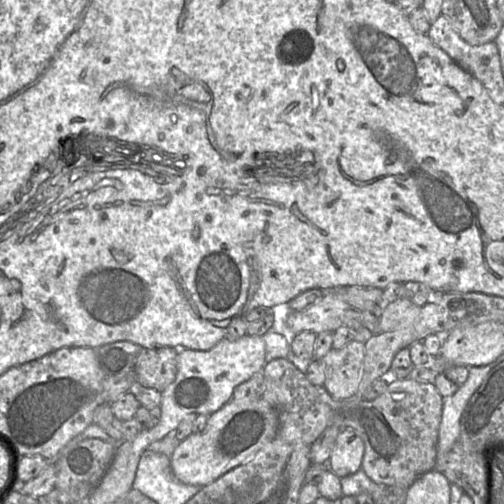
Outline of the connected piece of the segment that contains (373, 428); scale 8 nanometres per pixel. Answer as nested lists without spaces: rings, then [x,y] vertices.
[[[403,348],[396,353],[390,370],[385,374],[396,380],[388,384],[383,394],[373,400],[364,399],[361,395],[338,400],[323,386],[313,385],[305,372],[299,370],[288,358],[277,358],[267,362],[261,371],[264,377],[262,399],[278,412],[278,436],[280,439],[289,443],[311,445],[329,426],[353,429],[364,442],[361,469],[367,476],[374,482],[388,487],[409,488],[420,476],[435,468],[444,397],[433,383],[421,383],[411,377],[396,378],[395,370],[400,367],[413,367],[408,348]]]

